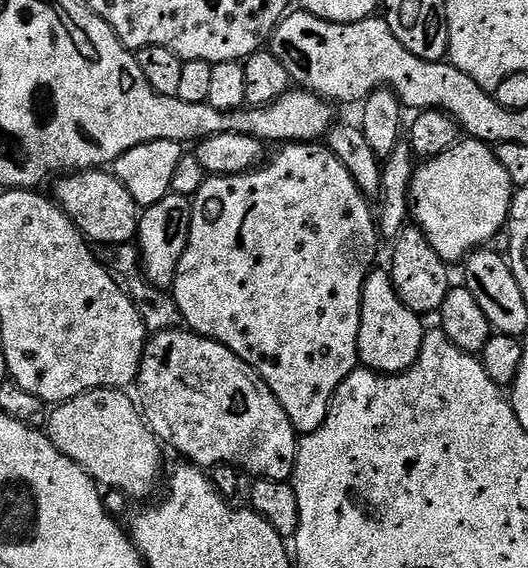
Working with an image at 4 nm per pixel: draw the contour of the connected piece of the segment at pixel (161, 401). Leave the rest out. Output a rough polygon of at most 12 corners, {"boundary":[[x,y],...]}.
{"boundary":[[151,334],[138,405],[205,471],[291,482],[297,431],[258,371]]}

